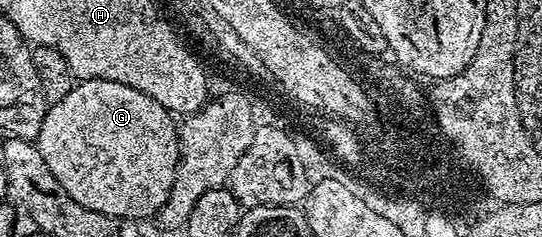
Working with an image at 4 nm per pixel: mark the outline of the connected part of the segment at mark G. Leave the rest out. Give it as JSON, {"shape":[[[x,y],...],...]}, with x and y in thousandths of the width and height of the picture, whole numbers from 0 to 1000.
{"shape":[[[161,329],[137,354],[116,422],[85,460],[65,608],[124,827],[153,861],[153,878],[199,920],[275,928],[295,907],[323,768],[334,646],[327,603],[330,532],[319,511],[315,468],[301,456],[293,422],[271,405],[271,388],[205,338]]]}

